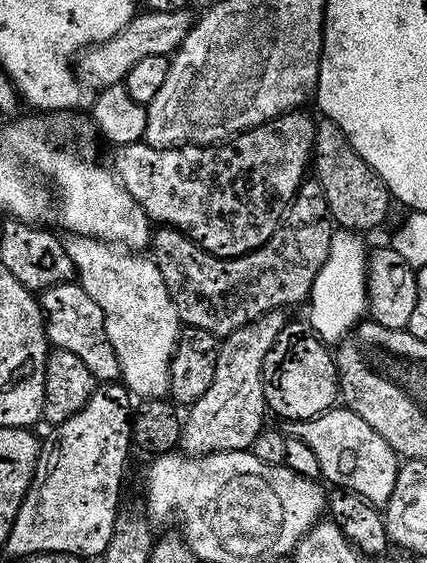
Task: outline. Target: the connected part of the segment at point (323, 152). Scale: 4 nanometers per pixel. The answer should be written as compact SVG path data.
M331 120L321 121L316 131L314 178L324 189L333 215L349 218L360 226L368 226L384 210L384 202L380 199L381 187L375 173L352 146L342 127Z

